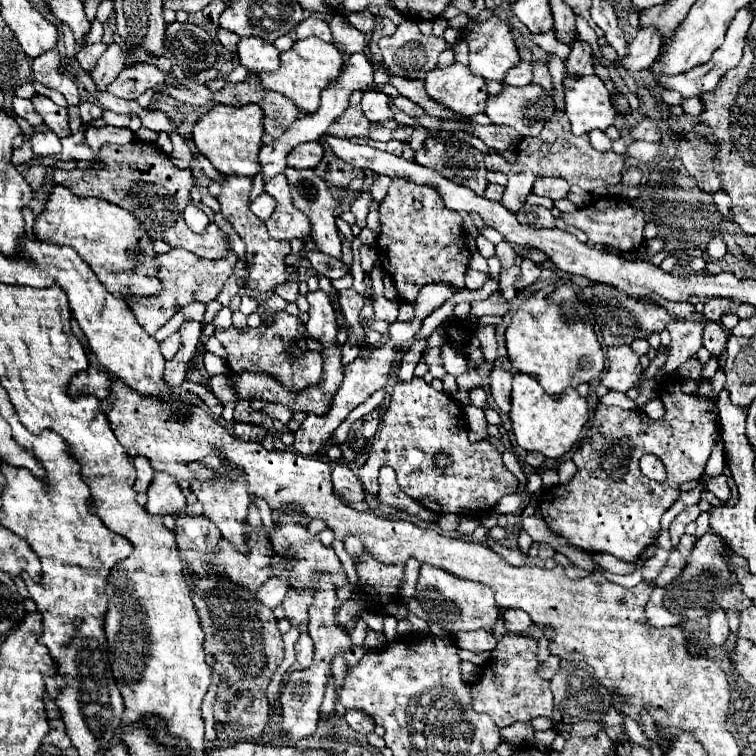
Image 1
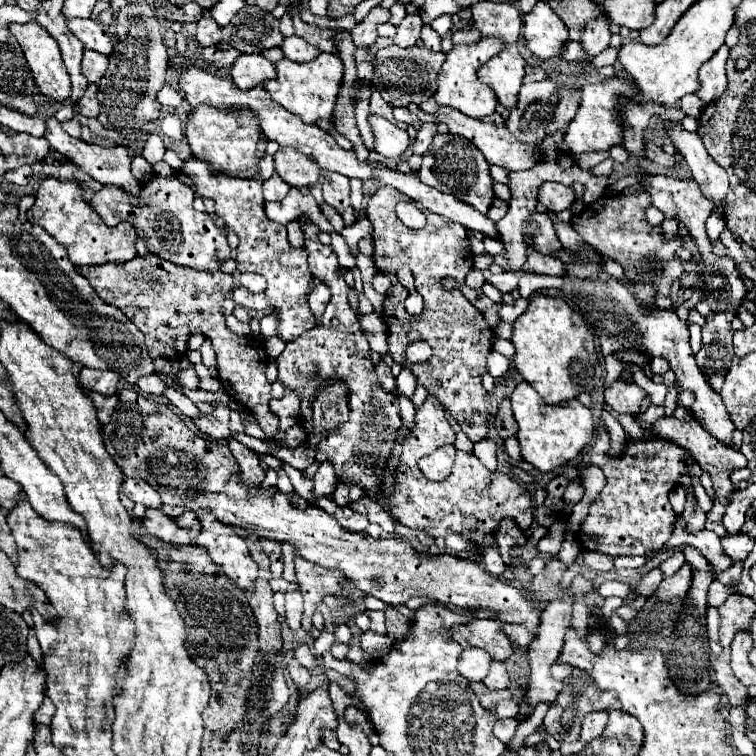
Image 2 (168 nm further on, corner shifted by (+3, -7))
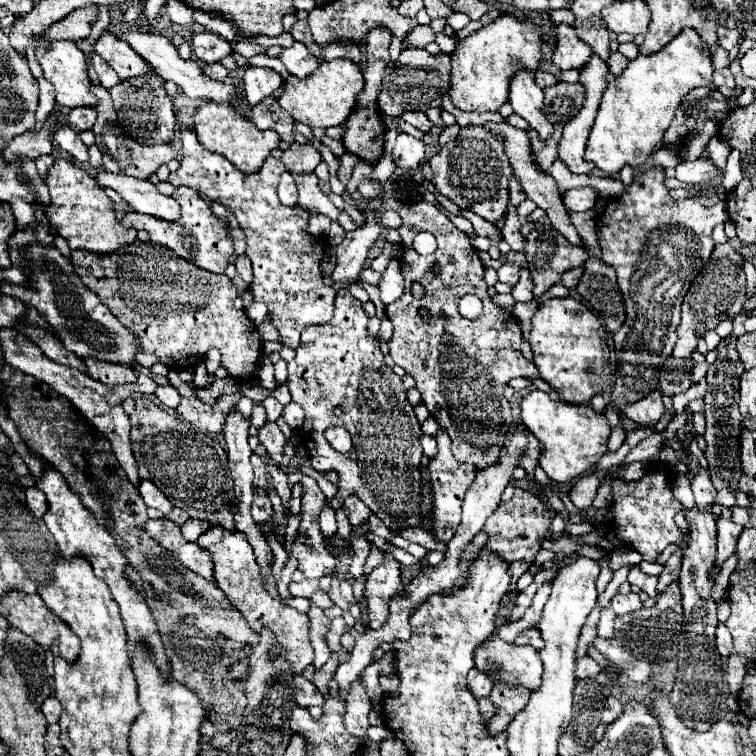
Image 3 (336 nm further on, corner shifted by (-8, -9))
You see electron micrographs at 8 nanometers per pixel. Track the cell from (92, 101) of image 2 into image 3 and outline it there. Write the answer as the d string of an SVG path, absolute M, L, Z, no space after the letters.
M80 106L72 108L68 114L68 126L76 128L76 132L90 130L96 122L96 108L94 106Z

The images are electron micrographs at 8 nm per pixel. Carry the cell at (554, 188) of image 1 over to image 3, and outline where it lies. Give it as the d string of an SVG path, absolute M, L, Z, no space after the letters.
M574 188L562 194L562 202L570 212L584 212L594 206L598 192L592 188Z

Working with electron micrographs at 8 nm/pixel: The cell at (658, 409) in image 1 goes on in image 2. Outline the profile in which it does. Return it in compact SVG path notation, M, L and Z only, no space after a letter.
M659 418L653 424L653 428L657 430L657 434L661 438L671 440L677 446L685 446L685 450L689 450L695 456L695 460L699 462L699 466L711 474L715 490L731 490L731 478L729 478L731 472L739 470L739 468L745 468L745 458L743 458L741 452L735 452L735 450L723 446L719 440L715 440L713 436L709 436L693 418L687 420L687 422L681 422L677 418Z

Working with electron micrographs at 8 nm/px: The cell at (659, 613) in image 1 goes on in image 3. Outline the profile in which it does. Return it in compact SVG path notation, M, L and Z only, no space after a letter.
M630 592L628 596L614 596L612 598L612 610L616 616L620 614L630 614L630 612L636 612L638 608L642 608L642 600L636 592Z

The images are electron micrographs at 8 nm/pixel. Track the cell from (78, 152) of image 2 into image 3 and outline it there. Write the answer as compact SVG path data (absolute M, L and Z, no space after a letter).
M100 168L96 174L96 182L102 188L116 190L122 196L122 200L126 200L130 208L136 212L158 216L162 220L180 218L180 204L172 196L160 194L150 180L140 180L140 178L132 178L124 174L120 176Z

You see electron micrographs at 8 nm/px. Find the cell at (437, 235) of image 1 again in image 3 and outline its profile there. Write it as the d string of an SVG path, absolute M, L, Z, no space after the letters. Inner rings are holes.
M416 202L416 204L402 204L398 210L402 218L402 226L398 228L402 240L414 240L414 236L422 230L430 230L436 240L438 248L432 256L420 256L416 254L414 248L402 250L400 258L400 270L406 278L406 290L404 296L392 304L386 306L386 316L394 324L394 336L390 338L390 356L392 360L402 366L410 376L416 380L416 390L422 394L422 400L428 410L436 410L436 418L440 426L448 428L448 434L452 438L452 452L458 462L474 462L476 468L484 468L488 464L494 464L498 460L500 448L506 440L508 428L512 426L512 414L508 400L504 398L504 388L508 382L516 376L538 376L538 370L532 362L528 362L522 352L520 352L520 340L522 332L518 326L518 320L500 308L496 308L486 292L486 282L484 282L484 264L470 244L470 238L460 232L440 210L436 204L430 202ZM412 282L420 282L424 286L424 296L414 298L412 294ZM465 294L476 295L484 304L478 316L473 319L462 318L458 312L458 300ZM418 308L428 308L432 318L430 320L420 320L416 316Z

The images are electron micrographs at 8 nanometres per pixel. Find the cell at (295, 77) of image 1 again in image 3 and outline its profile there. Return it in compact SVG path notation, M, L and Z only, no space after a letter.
M338 58L338 60L322 62L320 68L306 78L298 78L290 74L282 86L284 92L278 98L278 104L288 114L292 114L296 122L302 122L310 128L316 126L330 128L342 124L350 116L350 112L356 106L356 94L362 90L362 86L364 86L364 78L358 70L358 64L348 58Z

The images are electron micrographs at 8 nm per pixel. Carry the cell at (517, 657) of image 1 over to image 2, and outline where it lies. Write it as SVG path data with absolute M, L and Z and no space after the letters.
M517 718L497 720L497 724L495 724L495 736L497 736L501 742L509 744L509 742L511 742L511 738L513 738L513 734L515 734L515 730L517 730L517 726L519 726Z

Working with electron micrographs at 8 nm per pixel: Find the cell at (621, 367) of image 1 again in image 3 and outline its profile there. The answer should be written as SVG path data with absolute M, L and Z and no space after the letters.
M658 390L650 392L646 398L634 404L628 404L622 410L622 416L630 418L636 424L656 424L662 414L664 414L664 404L662 404L662 396Z

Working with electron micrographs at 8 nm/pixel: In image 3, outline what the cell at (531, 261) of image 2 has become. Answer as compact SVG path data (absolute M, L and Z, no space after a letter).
M572 268L572 270L566 270L566 272L562 274L562 280L560 280L560 282L562 282L566 288L574 288L574 286L578 284L580 276L582 276L582 268Z

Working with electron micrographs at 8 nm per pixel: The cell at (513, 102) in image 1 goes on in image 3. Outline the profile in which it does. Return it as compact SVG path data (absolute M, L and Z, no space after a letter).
M558 82L550 88L544 88L544 114L550 116L552 124L566 124L576 116L584 100L584 88L580 84Z

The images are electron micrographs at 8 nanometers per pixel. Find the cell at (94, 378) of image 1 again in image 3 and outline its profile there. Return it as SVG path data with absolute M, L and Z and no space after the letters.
M90 360L90 362L86 362L86 366L88 366L88 376L106 386L122 386L122 384L136 382L136 372L132 368L124 368L122 364Z

